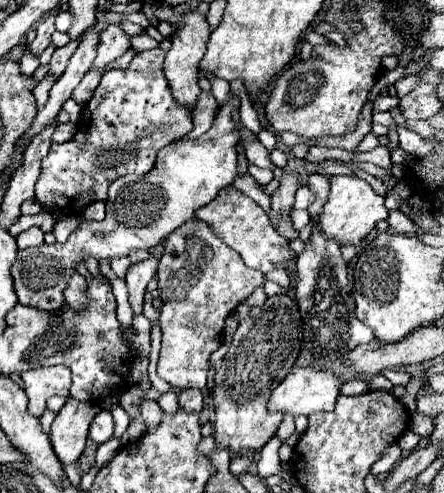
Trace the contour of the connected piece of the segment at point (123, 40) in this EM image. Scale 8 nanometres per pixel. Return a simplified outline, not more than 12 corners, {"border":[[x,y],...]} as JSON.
{"border":[[118,24],[100,34],[96,68],[104,68],[130,48],[130,36]]}

